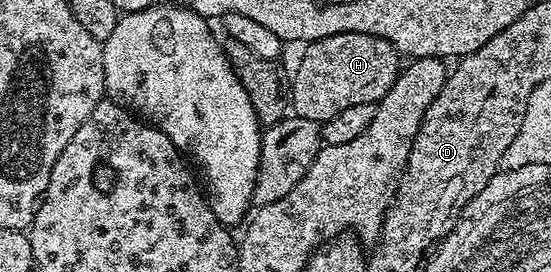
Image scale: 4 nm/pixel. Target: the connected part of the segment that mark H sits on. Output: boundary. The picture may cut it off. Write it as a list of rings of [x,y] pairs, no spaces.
[[[333,34],[329,38],[321,38],[320,40],[312,40],[302,49],[298,64],[294,65],[293,72],[295,77],[289,80],[289,104],[293,109],[294,115],[301,118],[309,118],[326,122],[329,118],[337,118],[337,114],[341,114],[341,110],[349,110],[349,106],[357,106],[364,102],[378,101],[393,86],[395,79],[399,77],[401,71],[401,54],[392,46],[385,38],[377,38],[373,34]]]

